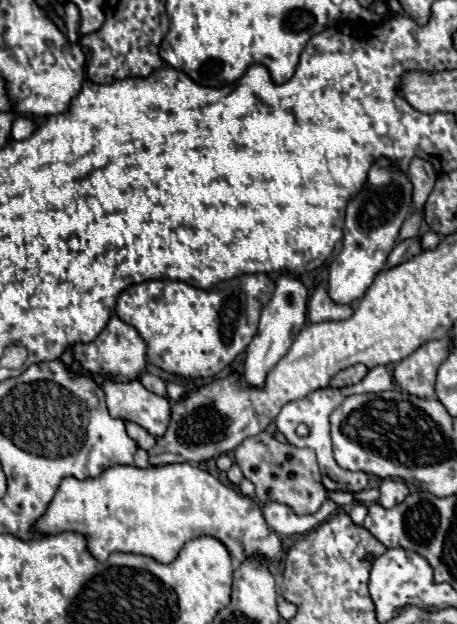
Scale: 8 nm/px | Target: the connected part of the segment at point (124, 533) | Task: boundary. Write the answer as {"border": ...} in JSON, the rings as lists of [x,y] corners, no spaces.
{"border":[[[187,462],[147,468],[117,464],[97,478],[63,478],[33,532],[45,536],[69,530],[85,536],[87,550],[97,560],[107,560],[111,552],[137,552],[169,564],[181,546],[197,536],[221,540],[237,562],[253,554],[265,556],[269,562],[279,562],[283,556],[279,536],[265,524],[255,500]]]}

